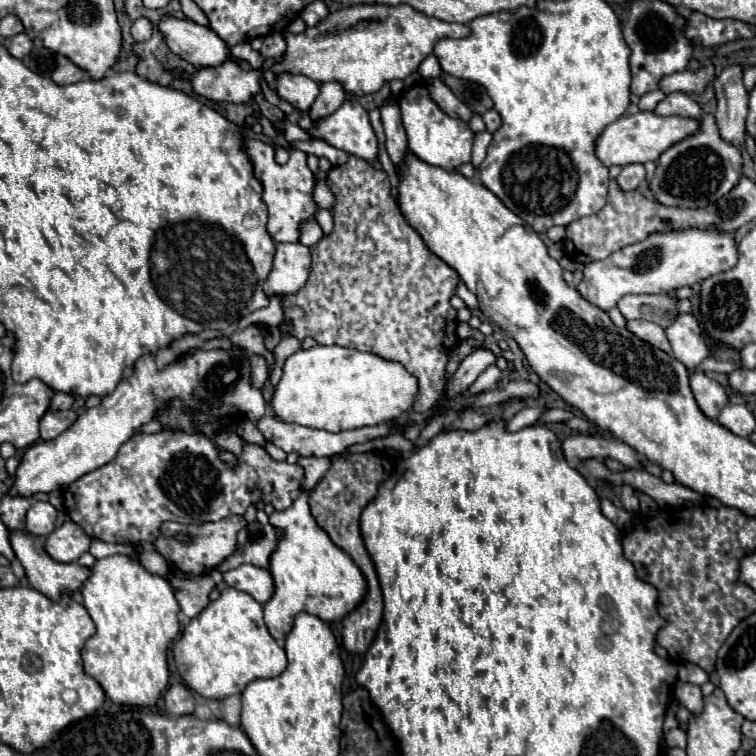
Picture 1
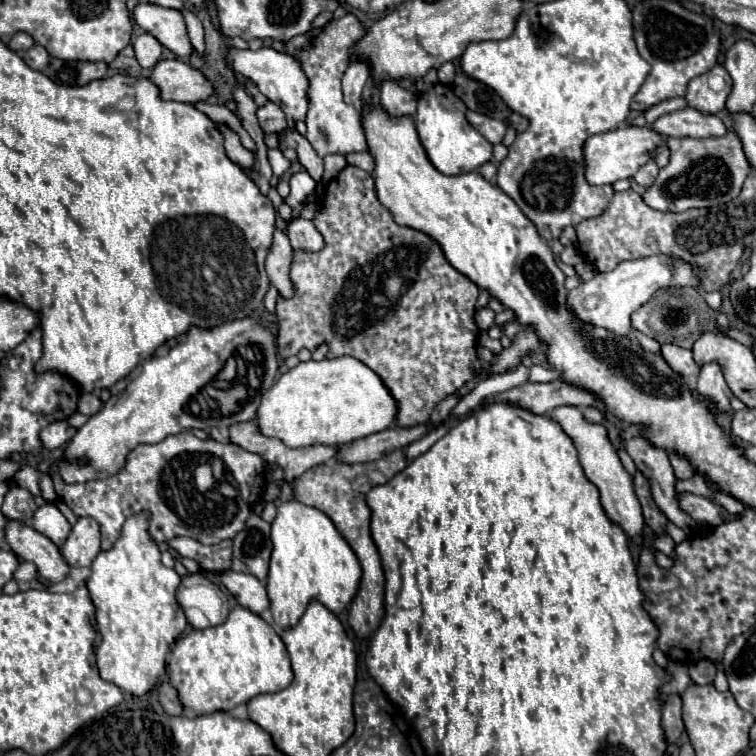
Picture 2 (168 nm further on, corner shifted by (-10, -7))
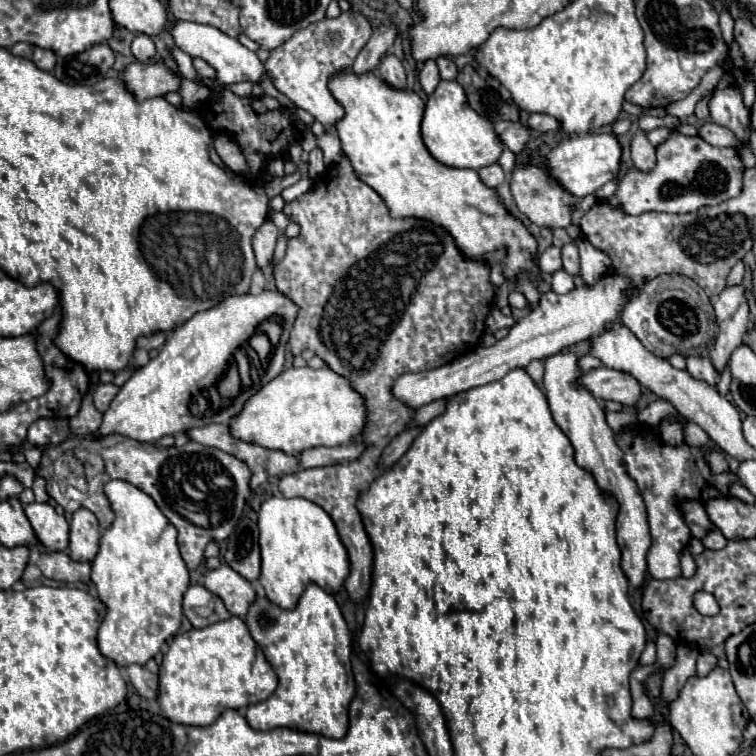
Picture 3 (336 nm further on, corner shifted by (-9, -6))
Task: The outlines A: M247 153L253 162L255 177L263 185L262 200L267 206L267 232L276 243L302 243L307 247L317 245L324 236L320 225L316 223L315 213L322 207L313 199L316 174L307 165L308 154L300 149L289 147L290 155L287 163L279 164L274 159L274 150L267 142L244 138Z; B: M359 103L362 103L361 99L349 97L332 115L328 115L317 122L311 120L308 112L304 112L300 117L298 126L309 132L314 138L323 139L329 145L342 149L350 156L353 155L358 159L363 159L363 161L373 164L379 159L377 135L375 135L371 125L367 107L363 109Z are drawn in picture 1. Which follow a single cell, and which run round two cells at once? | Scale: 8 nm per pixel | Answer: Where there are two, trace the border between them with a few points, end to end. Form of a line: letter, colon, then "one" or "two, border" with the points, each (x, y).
A: two, border (315, 221), (307, 220), (300, 227), (299, 241)
B: one

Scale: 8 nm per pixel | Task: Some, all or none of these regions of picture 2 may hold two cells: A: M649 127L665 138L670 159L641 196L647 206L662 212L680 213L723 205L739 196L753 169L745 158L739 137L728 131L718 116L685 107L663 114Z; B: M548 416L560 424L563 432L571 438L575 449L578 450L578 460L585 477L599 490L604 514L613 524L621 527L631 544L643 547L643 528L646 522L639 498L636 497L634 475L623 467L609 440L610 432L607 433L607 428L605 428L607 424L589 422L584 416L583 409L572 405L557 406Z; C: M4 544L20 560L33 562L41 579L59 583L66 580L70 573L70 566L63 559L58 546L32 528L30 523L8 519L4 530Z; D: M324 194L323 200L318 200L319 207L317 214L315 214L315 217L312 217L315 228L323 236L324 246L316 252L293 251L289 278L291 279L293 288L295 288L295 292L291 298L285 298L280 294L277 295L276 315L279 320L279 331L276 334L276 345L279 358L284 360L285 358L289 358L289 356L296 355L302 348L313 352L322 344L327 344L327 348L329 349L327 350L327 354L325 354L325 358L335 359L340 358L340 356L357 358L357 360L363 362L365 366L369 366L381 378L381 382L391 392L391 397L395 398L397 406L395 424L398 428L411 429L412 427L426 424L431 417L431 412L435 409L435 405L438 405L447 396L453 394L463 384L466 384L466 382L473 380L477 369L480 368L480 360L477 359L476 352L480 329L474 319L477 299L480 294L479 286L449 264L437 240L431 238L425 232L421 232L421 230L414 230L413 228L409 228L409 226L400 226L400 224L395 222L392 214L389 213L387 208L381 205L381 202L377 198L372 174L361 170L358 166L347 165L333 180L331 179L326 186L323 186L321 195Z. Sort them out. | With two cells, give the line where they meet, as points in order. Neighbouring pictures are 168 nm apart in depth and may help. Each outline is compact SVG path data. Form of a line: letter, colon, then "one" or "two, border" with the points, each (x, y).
A: two, border (727, 131), (722, 135), (712, 137), (667, 136), (665, 138)
B: one
C: one
D: one

